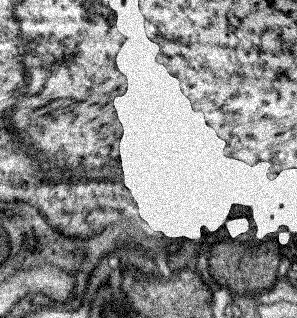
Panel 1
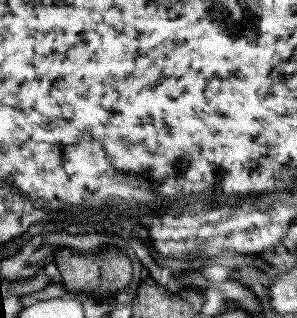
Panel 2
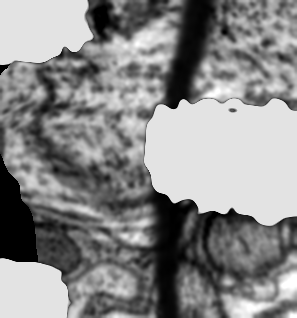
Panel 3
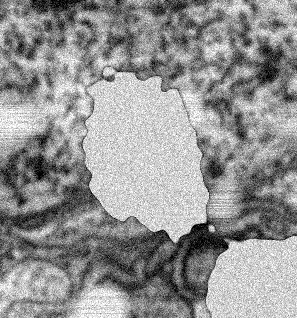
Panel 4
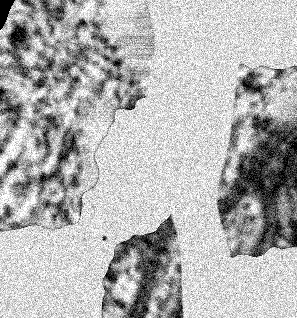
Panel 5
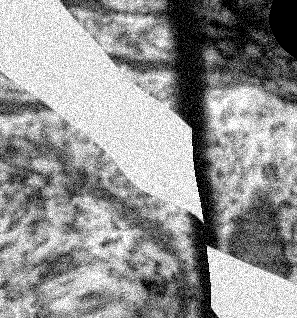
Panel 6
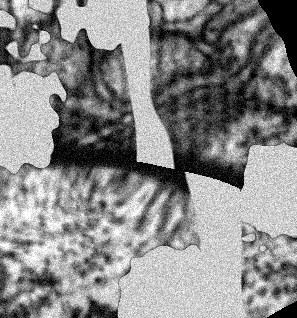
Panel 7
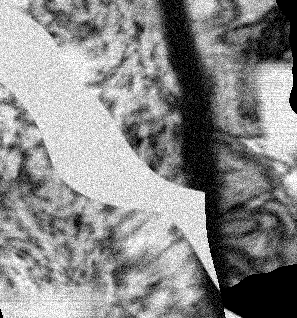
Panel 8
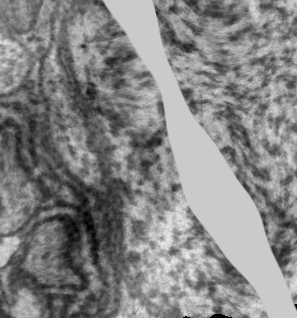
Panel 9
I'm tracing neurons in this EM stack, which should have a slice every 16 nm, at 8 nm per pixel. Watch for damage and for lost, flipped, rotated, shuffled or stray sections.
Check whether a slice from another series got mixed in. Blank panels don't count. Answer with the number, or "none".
6

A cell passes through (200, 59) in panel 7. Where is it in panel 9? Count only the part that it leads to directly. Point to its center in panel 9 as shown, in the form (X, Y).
(44, 255)

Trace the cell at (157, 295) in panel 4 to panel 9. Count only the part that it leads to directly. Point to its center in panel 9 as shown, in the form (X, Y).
(8, 203)

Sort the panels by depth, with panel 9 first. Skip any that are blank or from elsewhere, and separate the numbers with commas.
9, 4, 5, 8, 2, 3, 7, 1

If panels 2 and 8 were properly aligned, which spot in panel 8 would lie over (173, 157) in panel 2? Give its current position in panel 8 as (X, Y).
(165, 107)

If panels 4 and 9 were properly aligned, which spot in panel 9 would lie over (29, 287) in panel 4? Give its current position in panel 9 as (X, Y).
(0, 59)

